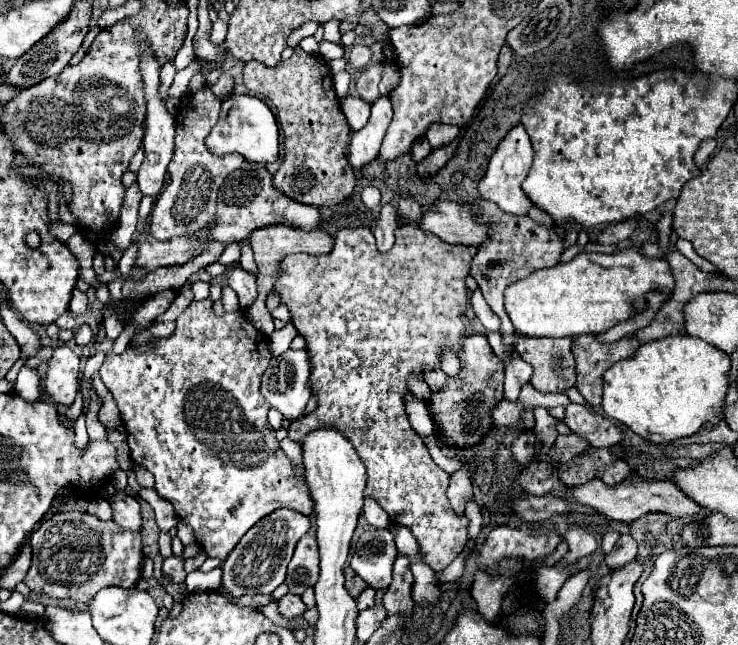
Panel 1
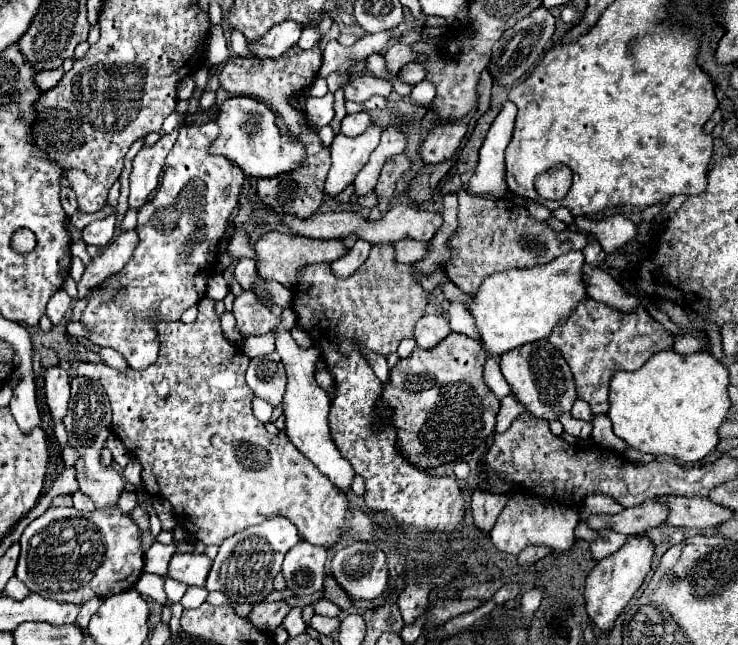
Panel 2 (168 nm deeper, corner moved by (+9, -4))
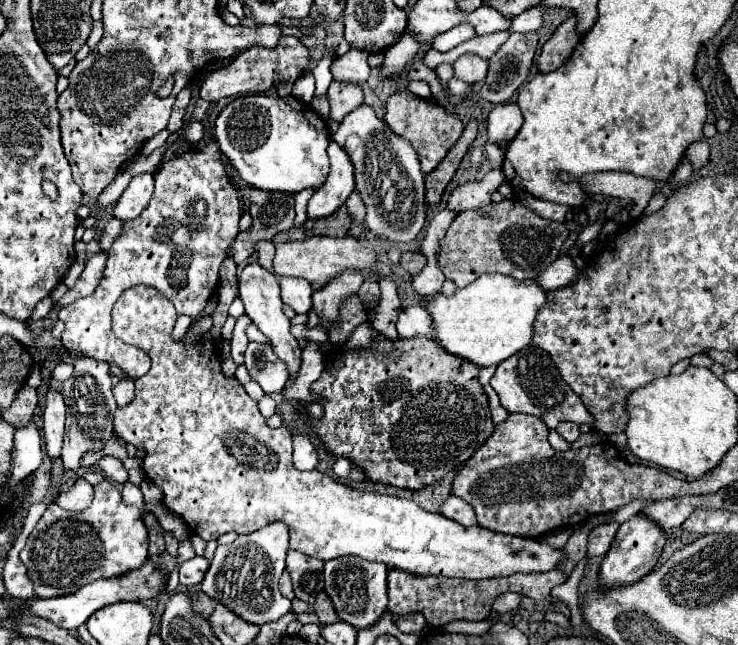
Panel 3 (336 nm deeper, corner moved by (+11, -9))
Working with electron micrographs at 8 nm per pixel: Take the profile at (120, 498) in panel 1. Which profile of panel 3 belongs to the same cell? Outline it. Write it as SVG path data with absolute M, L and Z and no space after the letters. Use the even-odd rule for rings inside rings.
M79 355L75 363L75 373L71 375L71 379L63 383L61 393L67 403L67 427L65 427L61 459L67 471L77 473L81 469L81 459L87 453L101 451L105 443L113 437L113 413L117 409L117 403L111 391L109 365Z

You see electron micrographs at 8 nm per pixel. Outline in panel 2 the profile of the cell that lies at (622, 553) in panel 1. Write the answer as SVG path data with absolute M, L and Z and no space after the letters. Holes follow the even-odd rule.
M605 528L605 530L601 530L601 532L597 534L597 538L591 542L589 550L591 550L591 554L593 554L597 560L603 560L603 558L607 558L611 552L619 550L625 540L627 540L625 534L619 534L619 532L615 532L615 530Z

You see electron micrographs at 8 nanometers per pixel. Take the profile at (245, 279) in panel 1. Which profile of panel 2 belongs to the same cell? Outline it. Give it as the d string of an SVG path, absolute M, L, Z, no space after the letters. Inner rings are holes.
M243 292L239 298L235 298L233 316L237 320L237 330L245 338L263 336L279 324L279 318L273 316L269 308L251 292Z

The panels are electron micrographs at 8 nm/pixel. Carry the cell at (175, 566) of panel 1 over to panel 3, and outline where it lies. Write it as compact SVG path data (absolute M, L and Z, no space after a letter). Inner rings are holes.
M205 557L187 559L179 565L179 583L185 587L199 587L207 569L209 569L209 561Z

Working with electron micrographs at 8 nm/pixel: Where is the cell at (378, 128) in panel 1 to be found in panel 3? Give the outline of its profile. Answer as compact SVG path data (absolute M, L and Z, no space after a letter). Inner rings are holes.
M331 141L327 153L331 161L331 171L325 185L321 185L321 189L317 189L307 203L309 219L321 219L329 213L335 213L335 209L339 209L355 189L355 169L345 149Z

